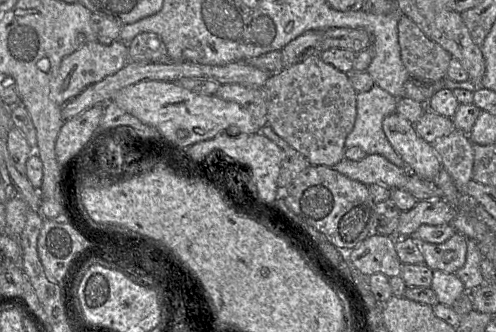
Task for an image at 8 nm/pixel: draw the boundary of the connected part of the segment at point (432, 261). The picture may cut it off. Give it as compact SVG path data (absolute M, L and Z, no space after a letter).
M455 232L448 240L440 244L420 243L424 263L433 271L456 273L466 261L467 238Z

